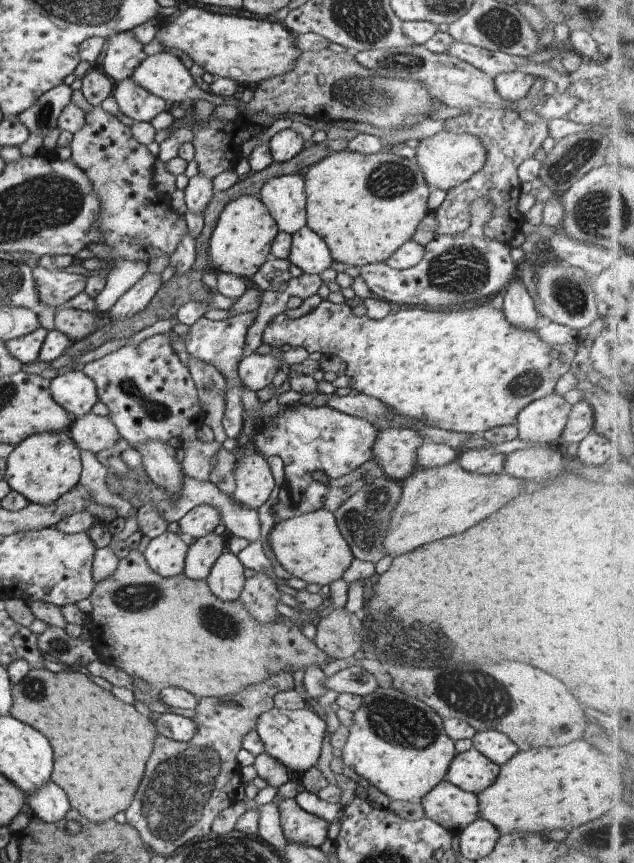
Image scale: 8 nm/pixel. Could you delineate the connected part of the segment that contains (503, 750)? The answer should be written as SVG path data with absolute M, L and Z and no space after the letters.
M496 729L478 731L471 739L474 749L500 767L519 751L508 736Z

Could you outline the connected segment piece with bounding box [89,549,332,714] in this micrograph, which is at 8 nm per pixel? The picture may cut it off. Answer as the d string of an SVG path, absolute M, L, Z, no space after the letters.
M136 549L131 550L125 558L120 559L114 574L102 582L96 583L93 591L94 594L90 593L89 600L92 603L92 606L94 606L94 610L98 608L98 610L104 612L102 618L106 620L104 624L108 624L106 630L110 630L110 632L116 634L116 636L112 636L114 640L110 640L110 642L104 642L102 636L96 636L95 634L92 635L93 640L95 638L100 638L100 642L106 644L106 652L104 652L104 648L102 648L102 654L104 654L104 656L99 656L98 660L121 668L126 674L129 674L132 679L141 678L144 682L148 682L151 686L150 691L142 692L134 687L134 697L136 700L139 700L148 706L150 711L159 712L161 714L164 712L164 707L159 698L159 694L162 692L163 688L180 687L181 689L190 692L190 694L193 694L198 700L203 699L204 697L219 699L223 696L232 696L236 693L242 692L246 687L260 684L268 677L281 673L284 670L288 670L293 674L296 670L305 671L306 668L312 666L312 664L328 664L332 661L332 658L330 658L325 652L322 652L312 639L308 639L302 633L300 625L293 623L289 617L284 617L280 614L280 618L277 621L270 621L267 623L257 621L250 614L249 610L240 602L239 598L233 601L223 601L210 590L206 580L188 578L184 572L173 577L160 576L156 571L153 571L152 568L150 568L144 555Z

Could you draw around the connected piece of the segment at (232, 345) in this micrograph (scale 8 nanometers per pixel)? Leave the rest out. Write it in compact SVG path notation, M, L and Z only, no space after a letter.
M257 311L249 313L238 313L226 317L221 321L213 321L206 316L200 317L191 327L190 332L182 336L183 343L186 345L190 356L213 364L224 376L227 384L224 418L224 427L227 438L236 438L240 432L250 430L249 422L244 417L245 408L241 403L241 392L248 390L238 376L239 362L243 358L243 348L246 342L248 329L254 324Z

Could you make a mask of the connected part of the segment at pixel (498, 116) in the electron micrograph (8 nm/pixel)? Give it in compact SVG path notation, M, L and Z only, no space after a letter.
M566 92L548 98L541 109L538 110L538 115L541 116L542 120L534 124L527 123L516 111L510 108L476 107L461 116L446 120L446 131L472 133L477 136L486 147L487 159L484 166L470 180L447 190L445 199L435 211L437 234L452 236L466 230L471 225L472 203L480 197L489 199L489 202L493 205L492 216L483 226L483 231L488 238L510 244L516 234L524 231L526 223L517 207L521 195L518 167L521 162L534 158L536 150L542 146L542 142L549 136L548 121L567 117L570 108L576 102L574 98L576 97L570 96Z

